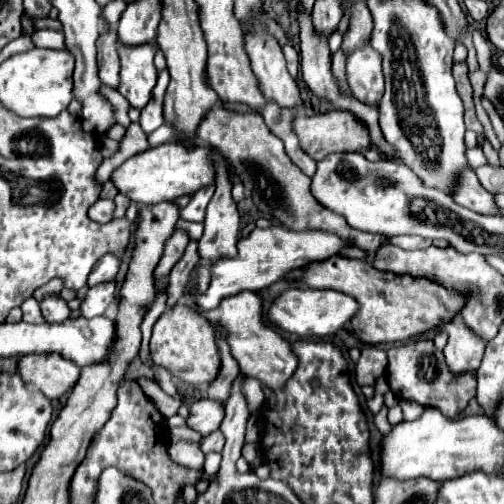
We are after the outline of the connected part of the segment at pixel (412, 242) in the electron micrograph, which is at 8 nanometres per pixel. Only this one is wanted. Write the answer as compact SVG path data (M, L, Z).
M394 236L394 238L390 238L390 244L400 246L404 250L416 250L416 248L420 248L420 242L426 242L426 240L420 236Z

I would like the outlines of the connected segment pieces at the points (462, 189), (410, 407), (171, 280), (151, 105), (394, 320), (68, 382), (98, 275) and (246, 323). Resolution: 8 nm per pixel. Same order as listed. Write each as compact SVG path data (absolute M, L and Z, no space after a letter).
M466 170L458 182L458 188L454 192L454 202L468 210L476 210L478 214L492 214L492 216L502 216L500 206L494 202L494 194L482 188L478 182L476 174L472 170Z
M400 400L400 408L404 412L404 420L416 420L426 410L424 406L418 406L418 402L404 402L404 400Z
M198 242L188 244L184 256L176 262L176 266L172 268L170 276L168 276L168 290L166 290L166 306L172 308L176 302L180 302L180 298L184 296L184 286L188 286L190 282L190 272L194 270L194 266L200 262L198 256Z
M168 70L158 72L158 82L156 82L156 88L152 90L152 100L146 104L146 108L142 108L140 126L146 134L154 132L158 126L164 124L164 94L166 94L168 80L170 80Z
M332 256L326 262L314 262L304 270L304 282L310 288L332 288L358 300L360 310L352 318L350 328L364 344L404 342L432 328L440 328L460 314L464 300L468 298L466 294L456 294L454 290L448 290L428 278L382 272L368 266L366 260L350 260L344 256Z
M28 354L18 358L18 374L28 386L36 386L36 390L52 400L74 388L80 368L76 374L76 364L60 354Z
M104 256L100 258L100 262L94 266L92 274L88 276L88 288L96 286L96 284L104 284L104 282L112 282L116 278L116 272L118 272L118 258L116 256Z
M244 292L236 294L236 298L224 298L216 310L210 310L208 314L202 314L214 330L224 330L224 338L228 338L228 346L232 346L232 356L240 366L240 372L246 376L252 376L260 380L262 384L268 384L270 388L280 388L286 384L286 380L296 370L296 356L292 354L290 344L274 332L270 326L264 324L262 318L262 300L256 292Z

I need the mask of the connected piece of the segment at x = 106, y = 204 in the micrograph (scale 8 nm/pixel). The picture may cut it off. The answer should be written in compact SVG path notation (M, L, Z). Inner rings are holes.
M98 200L90 210L88 210L88 216L94 220L94 222L100 222L100 224L106 224L114 218L114 202L112 200Z

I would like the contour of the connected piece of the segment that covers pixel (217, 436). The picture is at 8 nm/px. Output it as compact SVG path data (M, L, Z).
M220 430L208 434L208 436L204 436L200 440L200 448L202 448L204 454L208 454L208 452L222 452L222 446L224 446L224 436L222 436Z

